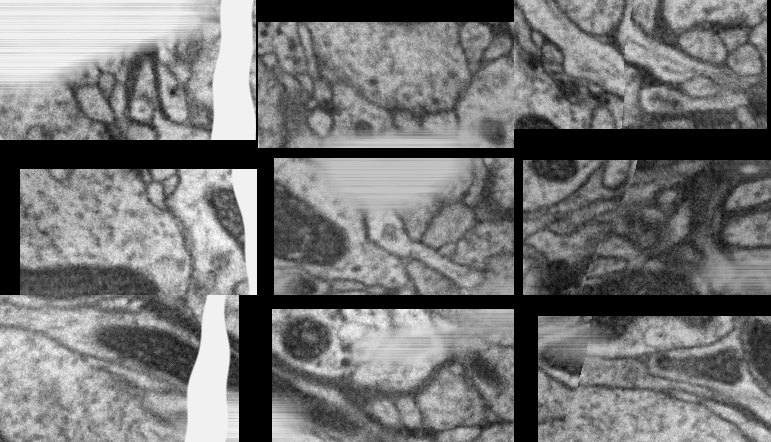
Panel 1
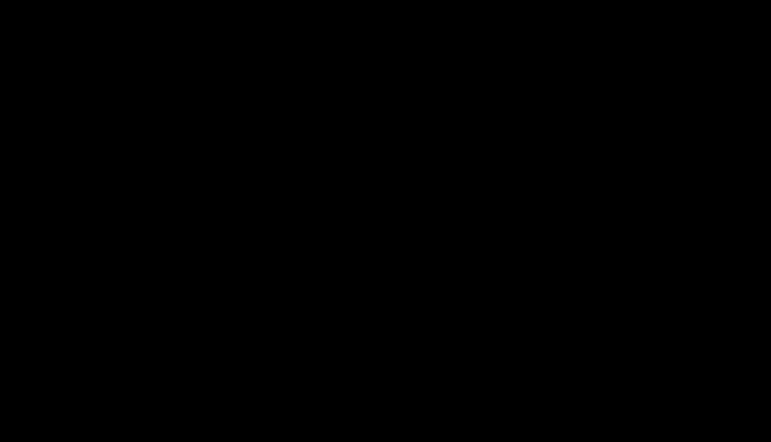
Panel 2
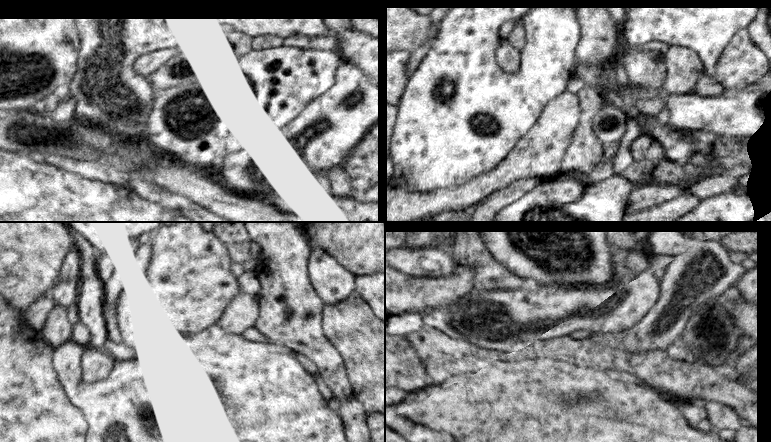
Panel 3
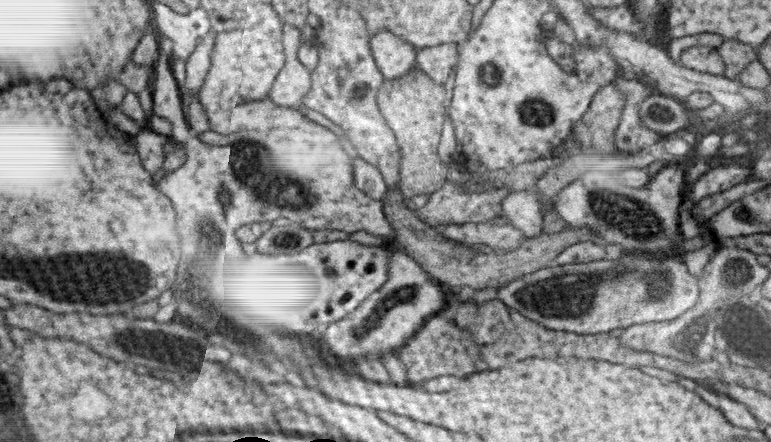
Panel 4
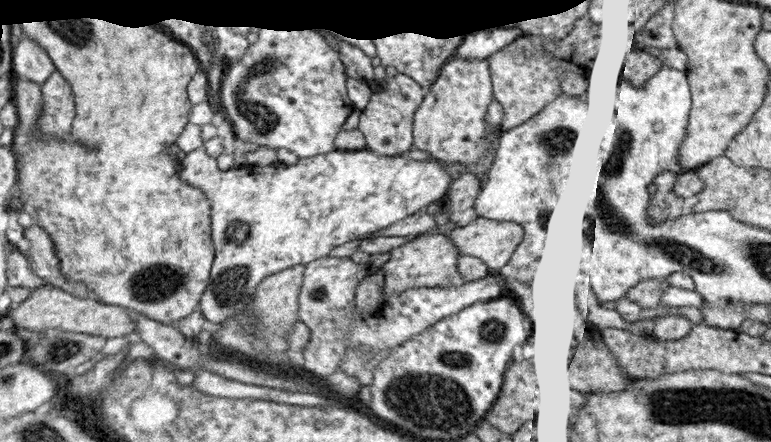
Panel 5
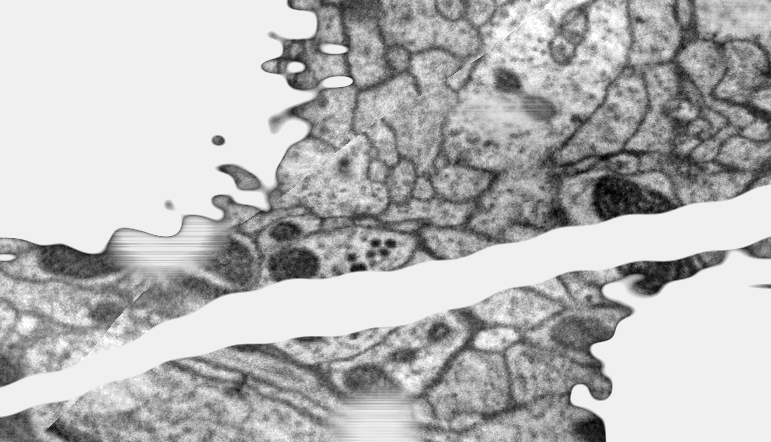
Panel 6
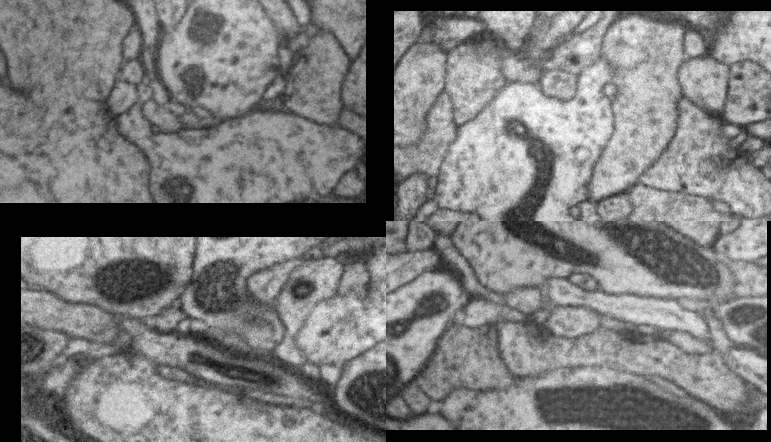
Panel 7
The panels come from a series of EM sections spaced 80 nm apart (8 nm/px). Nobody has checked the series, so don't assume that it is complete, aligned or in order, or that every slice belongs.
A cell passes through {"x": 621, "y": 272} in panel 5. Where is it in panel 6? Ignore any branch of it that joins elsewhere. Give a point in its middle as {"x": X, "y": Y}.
{"x": 521, "y": 107}

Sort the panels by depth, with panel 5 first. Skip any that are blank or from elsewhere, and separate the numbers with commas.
5, 7, 6, 3, 4, 1

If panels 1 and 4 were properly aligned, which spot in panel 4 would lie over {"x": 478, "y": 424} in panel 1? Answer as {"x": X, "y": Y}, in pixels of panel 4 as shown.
{"x": 456, "y": 372}

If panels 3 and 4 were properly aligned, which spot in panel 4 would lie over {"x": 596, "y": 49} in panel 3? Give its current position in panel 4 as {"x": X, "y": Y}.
{"x": 647, "y": 40}

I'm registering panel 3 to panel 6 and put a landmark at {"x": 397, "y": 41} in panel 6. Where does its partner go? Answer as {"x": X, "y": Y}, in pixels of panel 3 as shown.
{"x": 351, "y": 257}

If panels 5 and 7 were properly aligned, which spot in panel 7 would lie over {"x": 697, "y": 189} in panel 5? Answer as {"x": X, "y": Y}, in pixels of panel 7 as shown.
{"x": 618, "y": 215}

